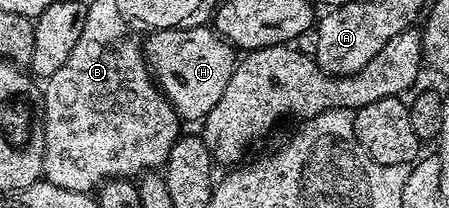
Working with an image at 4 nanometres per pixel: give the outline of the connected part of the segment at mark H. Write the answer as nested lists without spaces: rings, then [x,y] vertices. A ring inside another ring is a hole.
[[[213,26],[169,27],[166,31],[154,31],[144,39],[146,62],[161,92],[170,106],[183,120],[201,121],[220,101],[228,80],[234,72],[235,48],[231,47]]]

